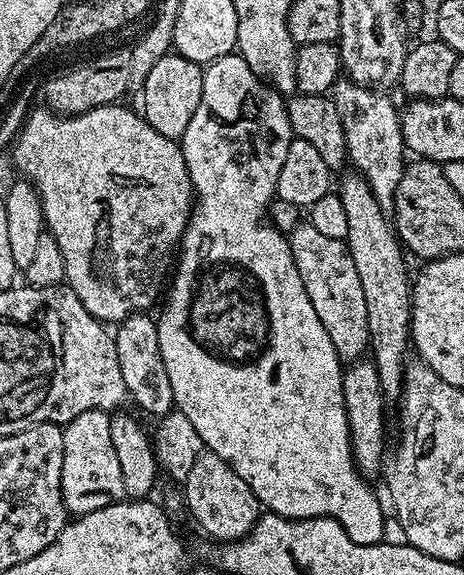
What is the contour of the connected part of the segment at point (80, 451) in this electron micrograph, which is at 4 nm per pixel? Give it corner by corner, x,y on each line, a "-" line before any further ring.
85,410
68,424
62,425
65,458
61,462
61,494
68,513
84,516
124,499
121,466
109,435
111,416
101,410

